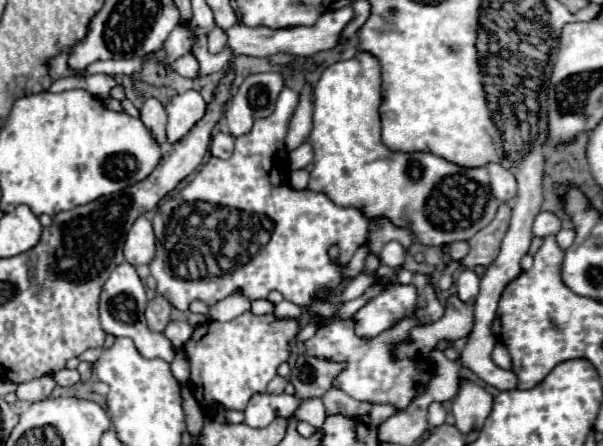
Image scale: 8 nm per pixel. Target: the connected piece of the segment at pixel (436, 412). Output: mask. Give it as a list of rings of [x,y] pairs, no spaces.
[[[433,402],[431,406],[429,406],[429,428],[437,428],[437,426],[441,426],[443,422],[445,422],[445,410],[443,410],[443,406],[441,404],[437,404],[437,402]]]

